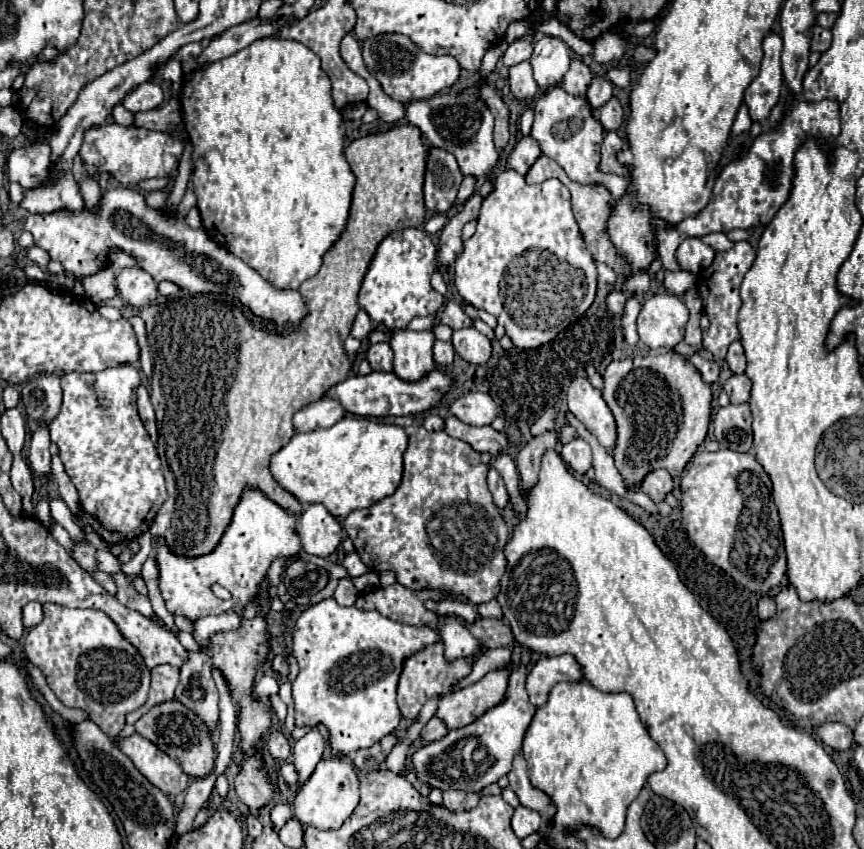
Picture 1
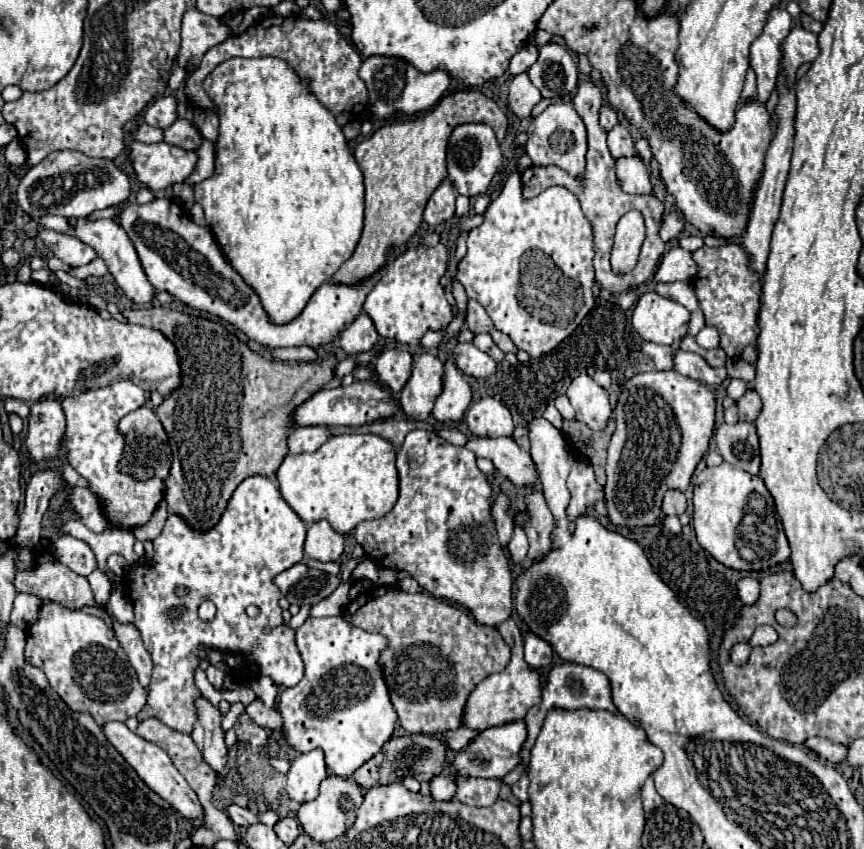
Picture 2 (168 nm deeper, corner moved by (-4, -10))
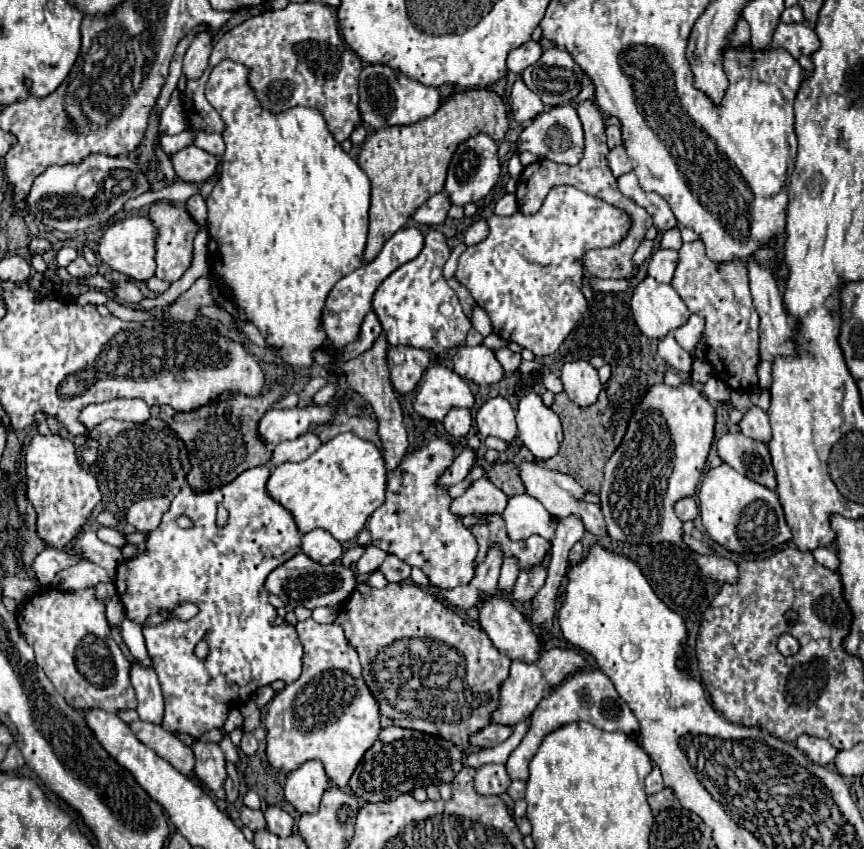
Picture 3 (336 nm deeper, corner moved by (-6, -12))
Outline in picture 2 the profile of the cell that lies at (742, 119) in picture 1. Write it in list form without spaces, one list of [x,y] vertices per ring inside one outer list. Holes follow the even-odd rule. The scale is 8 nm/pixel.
[[[752,68],[748,69],[741,98],[745,101],[756,96],[756,76]]]

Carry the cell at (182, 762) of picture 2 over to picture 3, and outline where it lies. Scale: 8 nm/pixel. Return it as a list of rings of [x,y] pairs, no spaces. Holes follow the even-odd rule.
[[[136,720],[136,722],[128,724],[128,726],[142,744],[146,744],[150,750],[154,750],[160,758],[168,760],[176,770],[180,770],[182,774],[188,774],[188,776],[194,774],[192,772],[194,754],[192,754],[190,746],[186,746],[174,734],[166,732],[162,726],[142,722],[142,720]]]

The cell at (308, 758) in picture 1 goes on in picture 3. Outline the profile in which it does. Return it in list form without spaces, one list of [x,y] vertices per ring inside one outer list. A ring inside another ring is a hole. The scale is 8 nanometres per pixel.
[[[310,760],[302,764],[298,770],[288,774],[284,796],[300,814],[314,814],[328,786],[330,786],[330,780],[322,764],[318,760]]]

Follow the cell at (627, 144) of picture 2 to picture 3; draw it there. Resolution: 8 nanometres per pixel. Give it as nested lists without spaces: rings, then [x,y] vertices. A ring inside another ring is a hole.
[[[616,146],[616,148],[610,150],[608,164],[610,164],[610,170],[612,170],[612,174],[616,178],[622,176],[622,174],[626,174],[626,172],[632,172],[632,162],[630,162],[624,146]]]

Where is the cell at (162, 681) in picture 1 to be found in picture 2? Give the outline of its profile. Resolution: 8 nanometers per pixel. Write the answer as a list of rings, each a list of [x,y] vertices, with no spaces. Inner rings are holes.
[[[264,476],[246,478],[236,488],[234,496],[230,498],[220,522],[206,534],[194,532],[180,516],[174,516],[174,514],[168,516],[162,534],[152,542],[156,564],[152,568],[134,566],[134,568],[130,568],[130,572],[124,580],[126,592],[134,604],[134,614],[136,614],[134,626],[140,630],[144,646],[154,660],[152,682],[148,686],[148,702],[146,702],[144,710],[138,714],[140,722],[146,718],[158,718],[166,726],[174,728],[178,732],[192,732],[192,726],[196,722],[194,698],[200,696],[198,688],[194,686],[194,668],[198,666],[200,658],[206,658],[206,652],[200,646],[246,654],[248,664],[246,664],[244,676],[254,676],[256,664],[258,664],[258,676],[270,676],[274,680],[274,684],[278,684],[278,686],[290,688],[302,680],[304,664],[302,664],[296,644],[276,644],[274,636],[264,634],[264,628],[276,630],[278,626],[284,624],[282,610],[278,606],[280,592],[278,592],[278,586],[274,584],[274,576],[278,576],[278,572],[284,572],[286,568],[290,568],[302,560],[304,538],[306,538],[304,522],[284,502],[276,482],[270,478],[264,478]],[[178,584],[186,586],[190,590],[190,594],[186,594],[184,598],[178,598],[174,594],[174,588]],[[204,600],[214,600],[214,604],[216,604],[216,616],[210,622],[204,622],[198,616],[198,606]],[[176,604],[182,604],[184,612],[180,614],[180,618],[170,618],[170,610]],[[248,604],[254,604],[260,610],[260,614],[256,618],[250,618],[244,612]]]

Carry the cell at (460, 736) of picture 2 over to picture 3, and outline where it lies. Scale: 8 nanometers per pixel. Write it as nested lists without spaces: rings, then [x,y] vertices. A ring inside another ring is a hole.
[[[490,724],[490,726],[486,726],[484,730],[476,732],[476,734],[470,738],[470,744],[472,744],[472,746],[478,746],[478,748],[492,748],[492,746],[504,742],[512,732],[514,732],[512,726]]]

